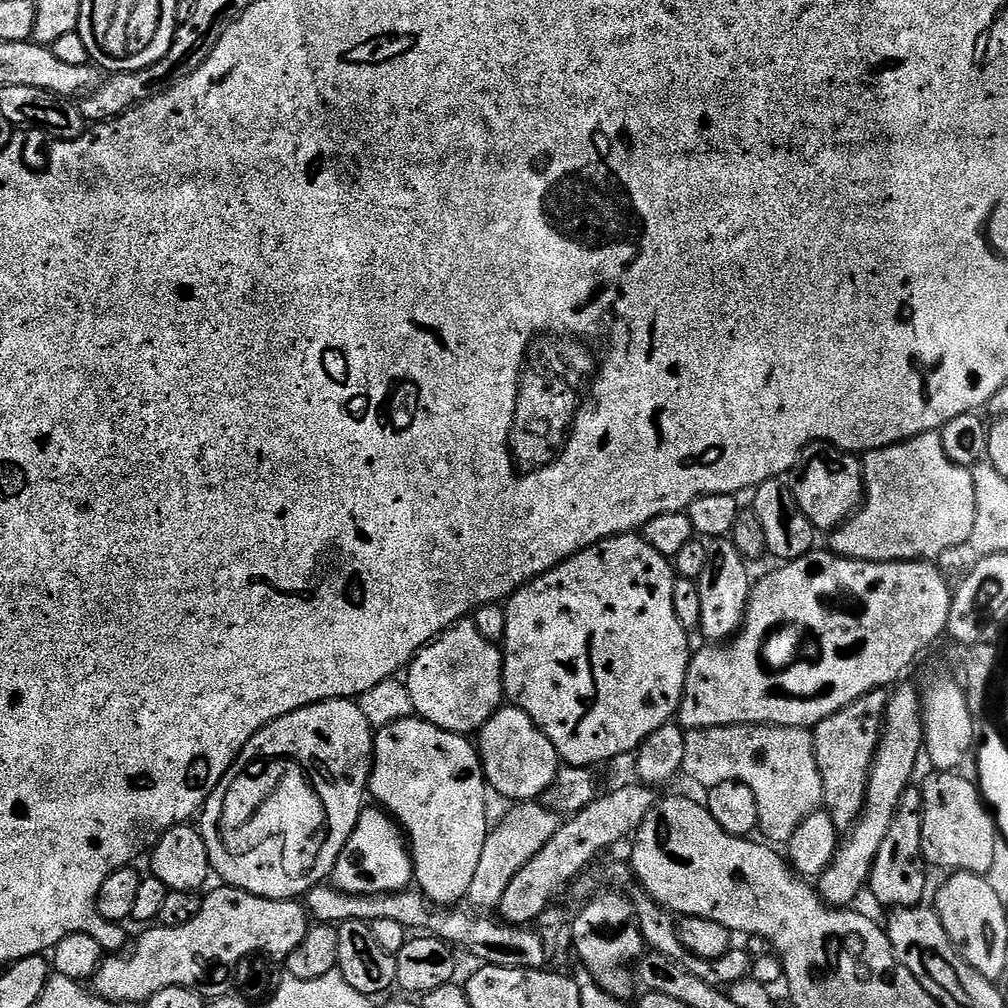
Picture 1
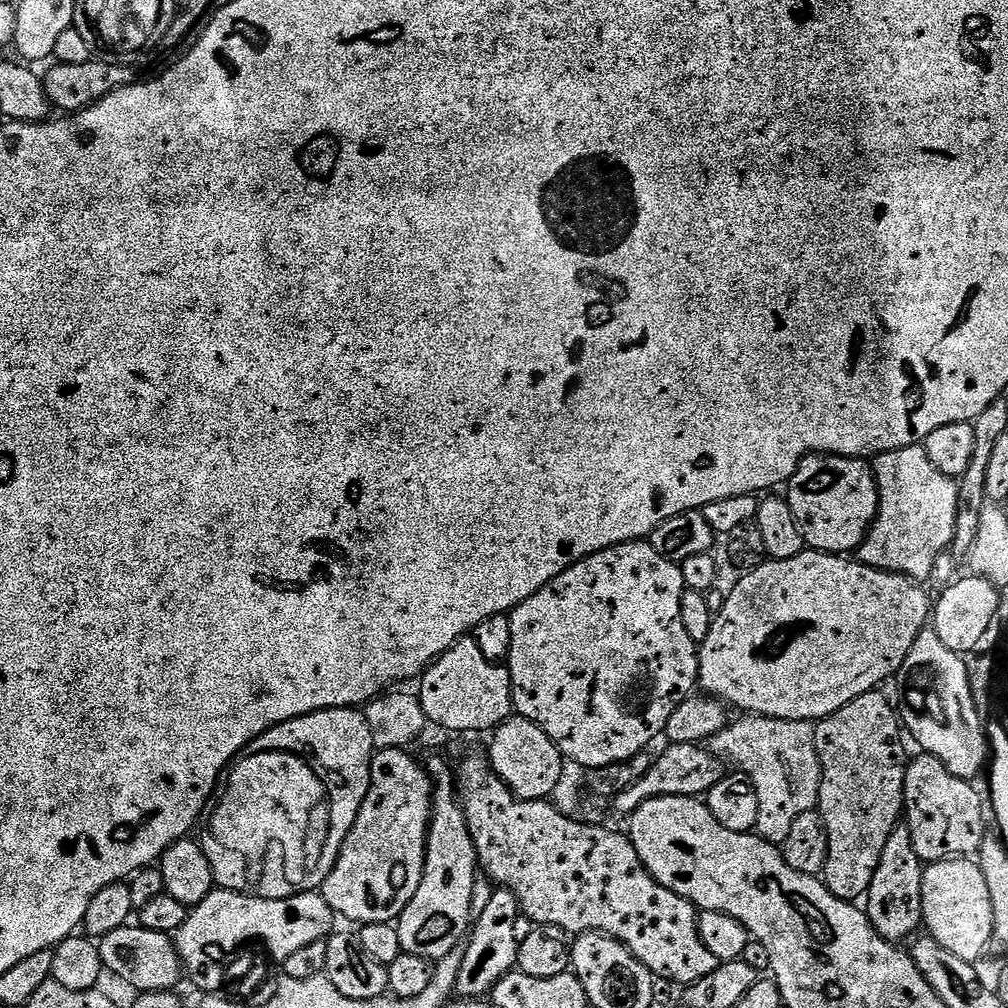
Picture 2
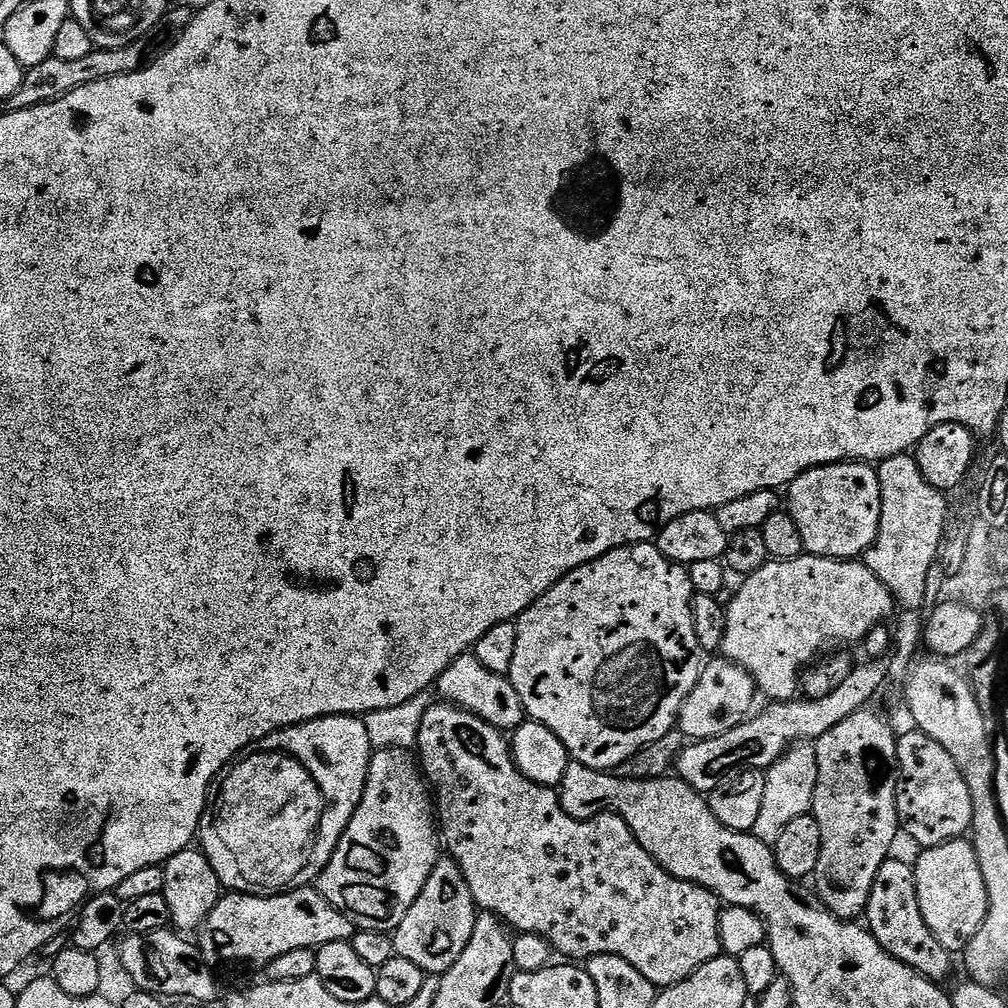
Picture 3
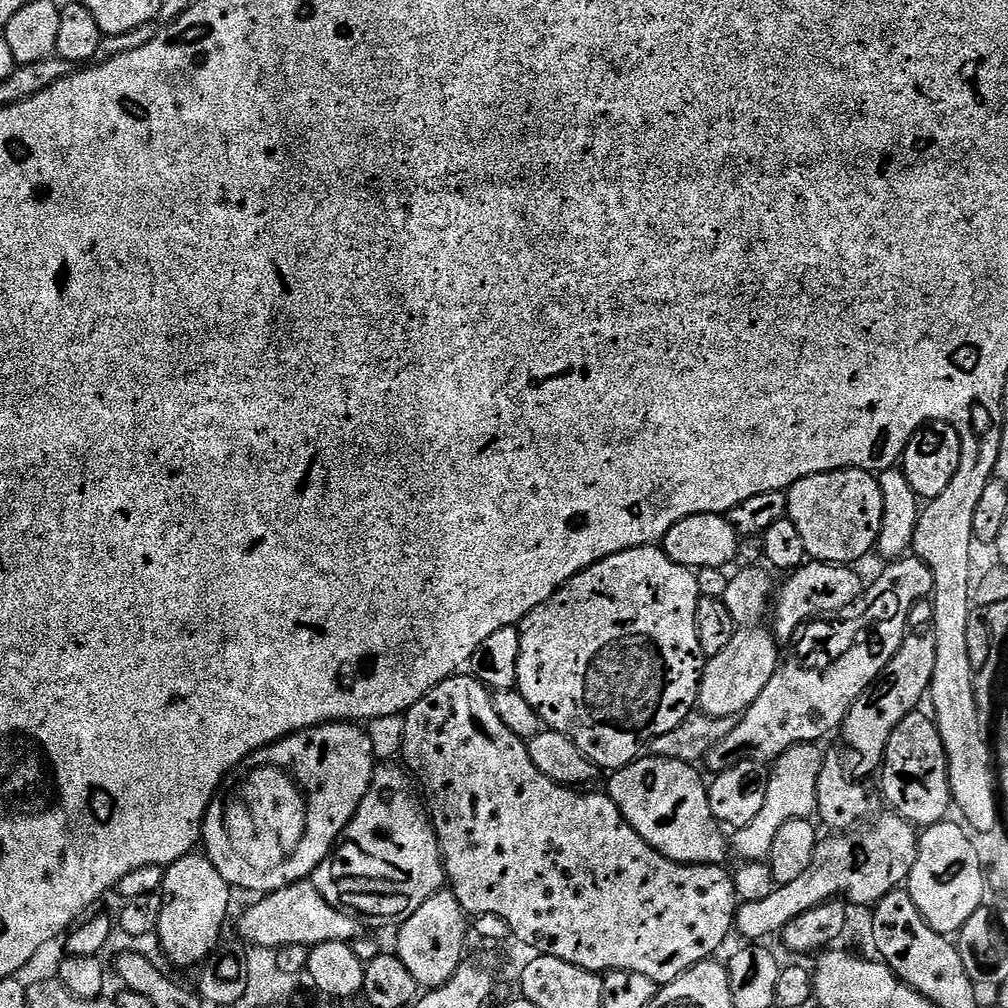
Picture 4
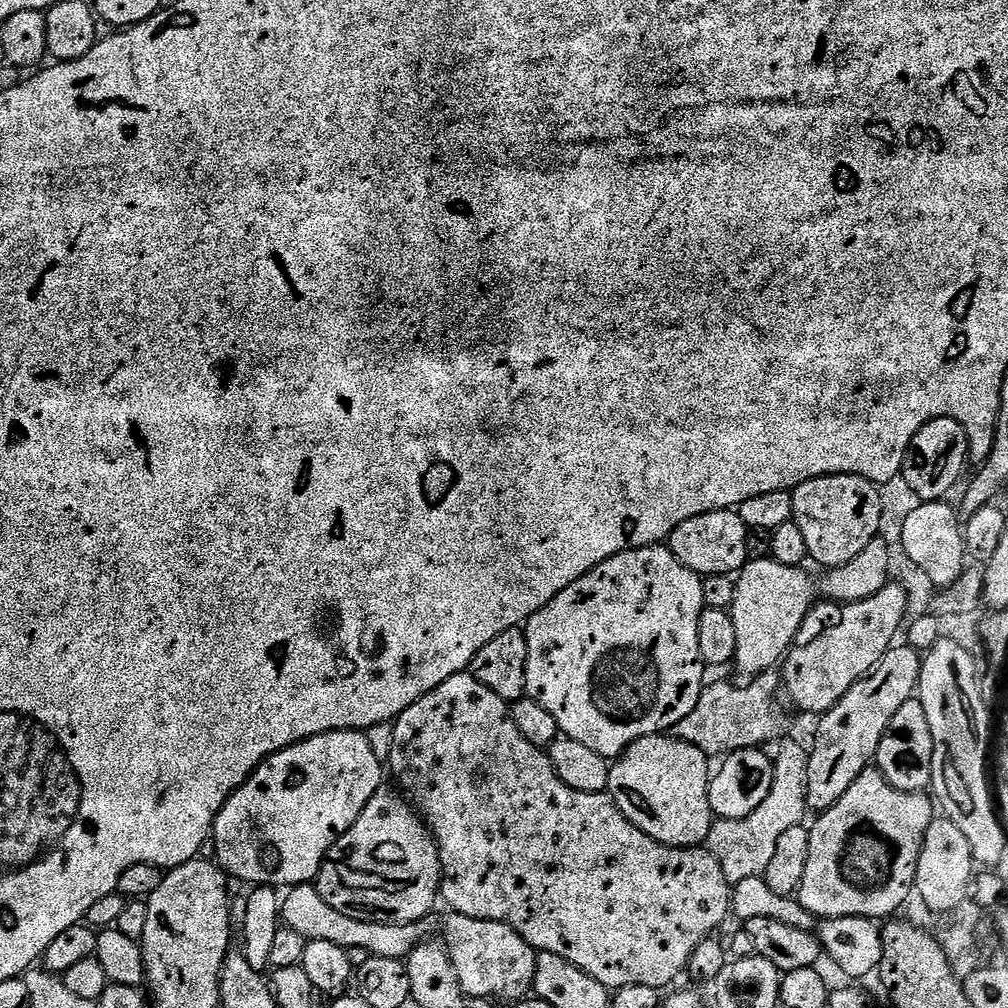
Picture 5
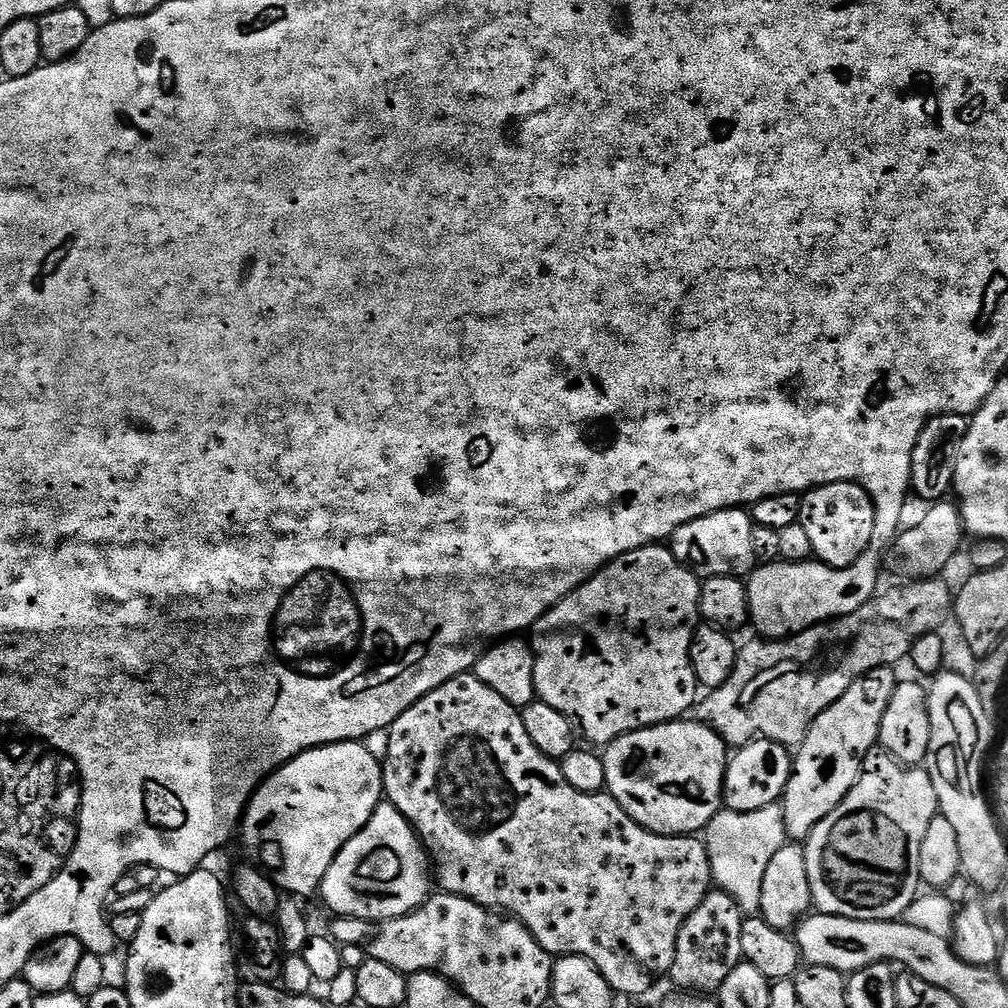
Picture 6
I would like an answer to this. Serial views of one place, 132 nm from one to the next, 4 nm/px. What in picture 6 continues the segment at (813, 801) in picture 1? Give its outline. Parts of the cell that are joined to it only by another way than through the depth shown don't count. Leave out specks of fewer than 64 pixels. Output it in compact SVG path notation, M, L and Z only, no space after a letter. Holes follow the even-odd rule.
M779 803L749 812L721 810L704 827L702 839L712 867L712 883L730 894L745 917L755 916L762 906L762 881L774 854L789 839L784 825L784 810Z

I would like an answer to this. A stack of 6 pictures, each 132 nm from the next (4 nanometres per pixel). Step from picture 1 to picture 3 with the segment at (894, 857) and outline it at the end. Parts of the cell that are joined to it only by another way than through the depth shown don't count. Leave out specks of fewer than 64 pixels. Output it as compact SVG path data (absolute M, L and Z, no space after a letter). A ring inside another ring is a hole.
M889 858L878 870L878 878L874 878L874 886L870 890L866 927L895 960L910 966L919 976L933 982L944 982L951 974L953 953L947 952L942 942L934 938L930 926L926 926L926 918L922 918L922 906L918 906L916 870L909 861L907 864L904 860Z

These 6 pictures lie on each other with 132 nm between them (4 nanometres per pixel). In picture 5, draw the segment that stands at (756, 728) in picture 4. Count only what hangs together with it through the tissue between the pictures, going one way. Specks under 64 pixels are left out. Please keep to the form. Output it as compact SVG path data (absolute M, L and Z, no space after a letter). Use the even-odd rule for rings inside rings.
M897 582L878 590L876 596L853 604L817 603L808 611L782 664L784 688L789 698L804 712L829 712L848 693L850 686L875 670L880 659L893 647L895 640L892 639L899 637L905 627L907 608L907 592Z

